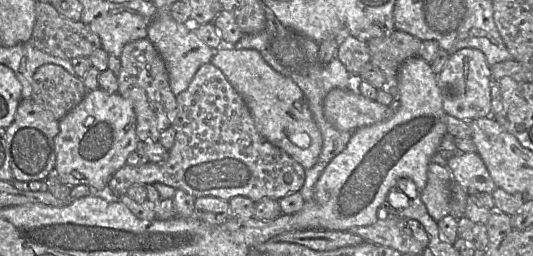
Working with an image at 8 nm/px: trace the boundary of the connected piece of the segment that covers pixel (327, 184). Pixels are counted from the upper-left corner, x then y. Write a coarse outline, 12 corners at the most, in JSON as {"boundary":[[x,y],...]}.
{"boundary":[[420,57],[401,107],[352,133],[292,214],[299,230],[369,226],[421,192],[447,134],[437,74]]}

